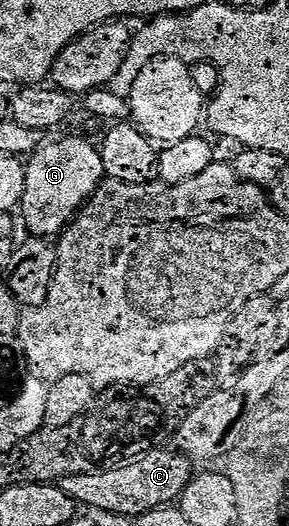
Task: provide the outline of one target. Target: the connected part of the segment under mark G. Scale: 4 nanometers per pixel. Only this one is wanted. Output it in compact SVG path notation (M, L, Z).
M60 136L57 140L45 139L32 156L26 160L26 186L18 205L18 212L24 215L28 228L37 232L40 238L56 238L72 223L77 212L87 204L92 193L100 187L105 179L104 163L100 149L91 144L84 136Z

